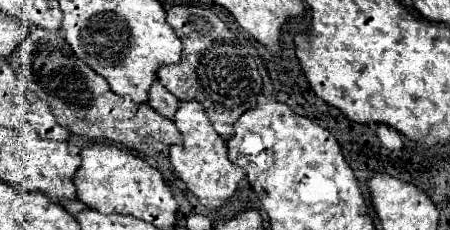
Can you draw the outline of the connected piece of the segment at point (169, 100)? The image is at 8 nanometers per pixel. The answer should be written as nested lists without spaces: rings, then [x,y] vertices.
[[[158,80],[152,84],[150,88],[150,102],[148,102],[156,112],[160,112],[164,118],[174,118],[176,108],[178,108],[178,100],[174,94],[170,94]]]

